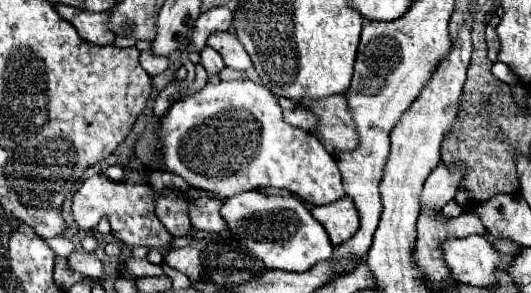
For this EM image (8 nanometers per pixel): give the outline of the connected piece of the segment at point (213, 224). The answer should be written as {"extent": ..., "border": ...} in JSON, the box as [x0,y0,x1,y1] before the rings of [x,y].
{"extent":[190,198,228,232],"border":[[[198,198],[190,202],[190,220],[196,230],[208,230],[208,232],[222,232],[228,230],[228,224],[220,216],[222,202],[218,198]]]}

